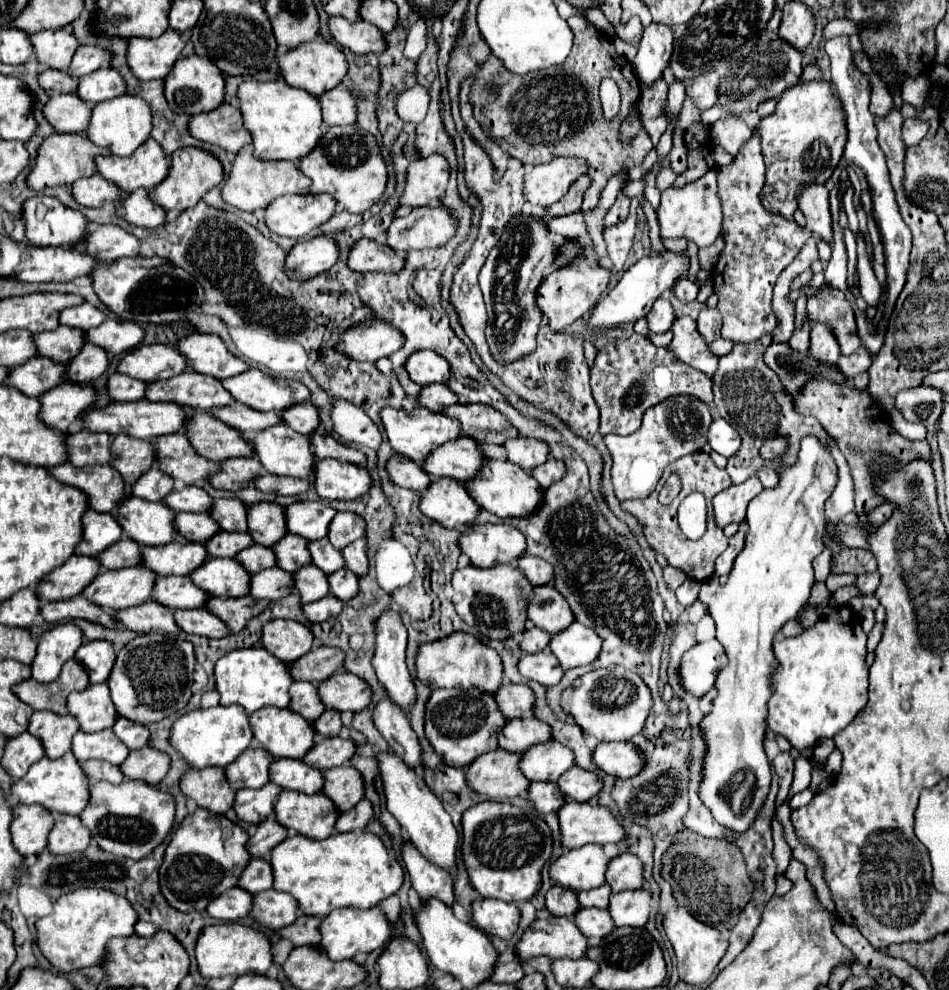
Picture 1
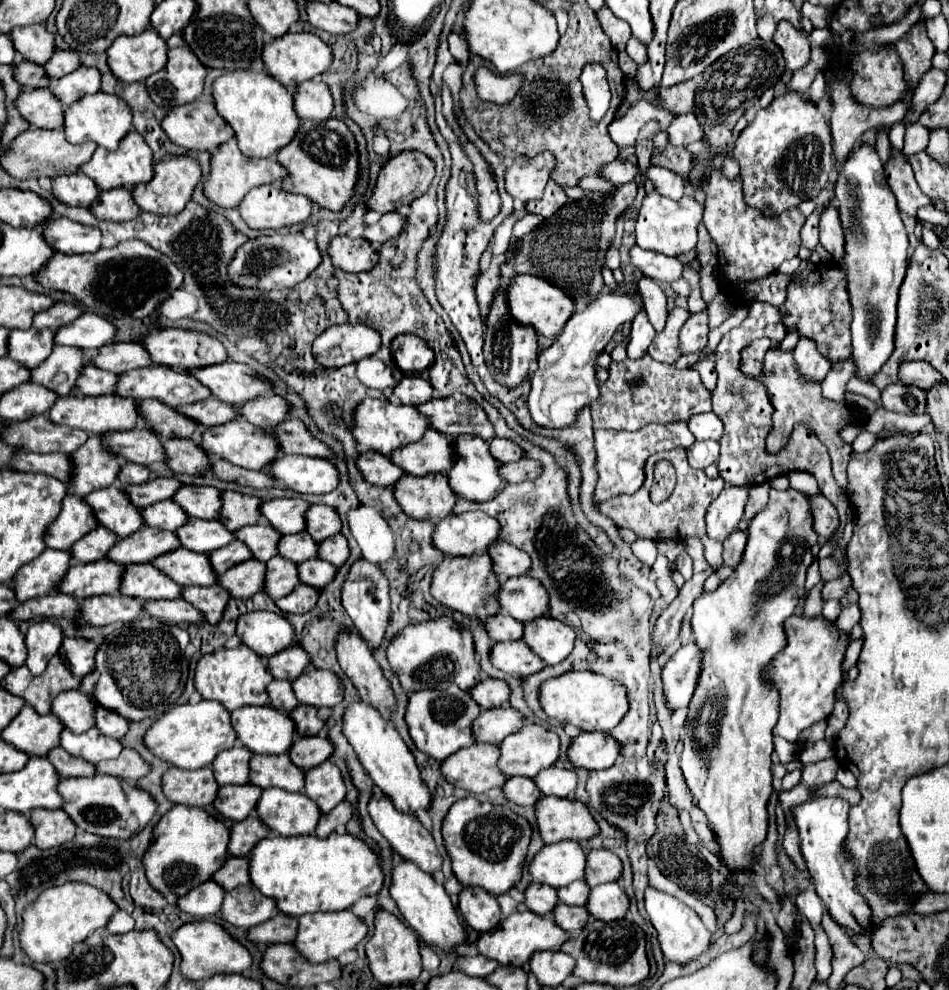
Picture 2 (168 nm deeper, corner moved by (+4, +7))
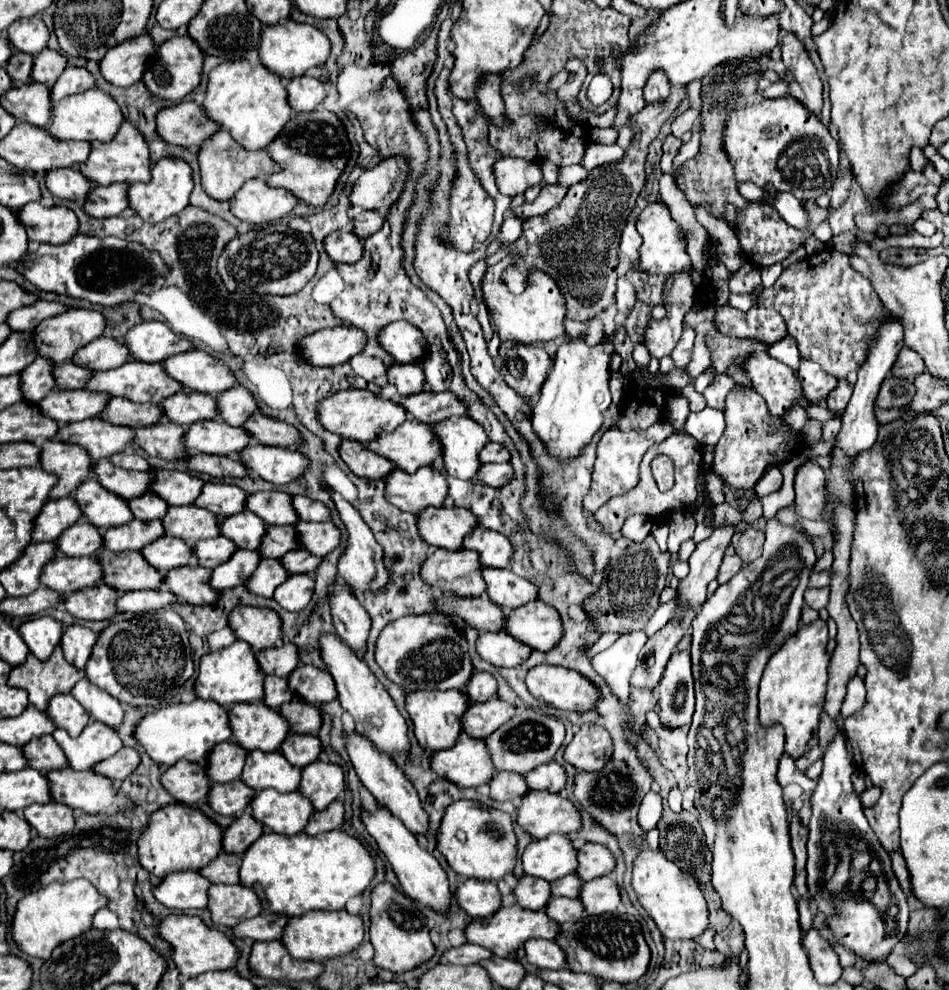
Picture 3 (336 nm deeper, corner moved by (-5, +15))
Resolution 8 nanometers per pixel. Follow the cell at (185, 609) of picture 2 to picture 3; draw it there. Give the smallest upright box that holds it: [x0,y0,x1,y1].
[117,588,175,612]

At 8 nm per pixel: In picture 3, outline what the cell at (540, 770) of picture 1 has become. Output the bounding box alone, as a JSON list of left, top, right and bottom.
[483,708,565,776]

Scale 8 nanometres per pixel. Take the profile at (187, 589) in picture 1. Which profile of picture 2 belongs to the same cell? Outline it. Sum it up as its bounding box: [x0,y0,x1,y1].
[120,564,182,600]

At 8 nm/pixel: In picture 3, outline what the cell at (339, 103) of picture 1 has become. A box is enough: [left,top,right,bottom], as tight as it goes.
[287,76,327,112]

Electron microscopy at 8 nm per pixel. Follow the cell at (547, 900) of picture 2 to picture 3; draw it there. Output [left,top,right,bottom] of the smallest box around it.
[513,876,551,910]

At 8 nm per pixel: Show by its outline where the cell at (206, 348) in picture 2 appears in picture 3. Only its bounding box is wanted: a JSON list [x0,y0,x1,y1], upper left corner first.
[123,322,191,364]

